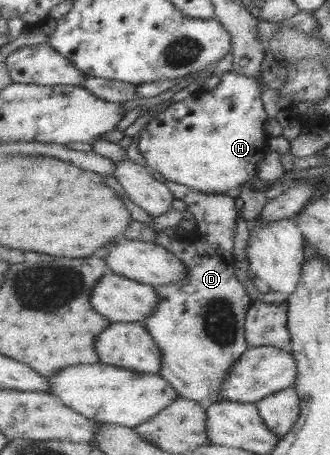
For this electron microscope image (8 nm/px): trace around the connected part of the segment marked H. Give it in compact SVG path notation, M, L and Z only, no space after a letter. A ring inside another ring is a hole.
M234 71L224 73L212 91L201 88L182 101L170 104L158 113L141 131L138 149L150 169L159 172L166 180L178 182L206 193L232 193L246 182L256 178L257 165L271 152L271 138L265 132L267 112L261 100L264 87L257 77L244 76Z

